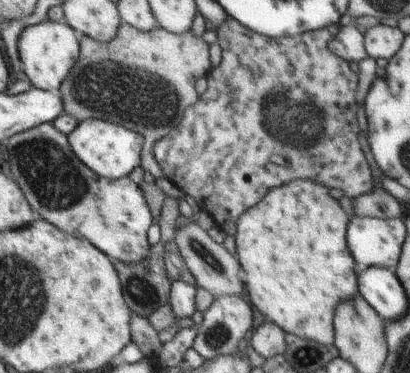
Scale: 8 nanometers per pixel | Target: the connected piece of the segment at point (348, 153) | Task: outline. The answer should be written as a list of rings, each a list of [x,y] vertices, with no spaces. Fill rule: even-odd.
[[[228,16],[228,17],[227,17],[227,21],[225,21],[225,22],[224,22],[224,23],[223,23],[223,24],[222,24],[222,25],[220,25],[220,26],[219,26],[219,28],[218,28],[218,36],[219,36],[219,45],[220,45],[220,50],[222,50],[222,57],[223,57],[223,59],[222,59],[222,61],[221,61],[221,62],[220,62],[220,64],[219,64],[219,67],[216,67],[216,68],[215,68],[215,69],[213,69],[213,68],[212,68],[212,69],[211,69],[211,70],[210,70],[210,73],[209,73],[209,74],[208,74],[208,75],[207,75],[207,76],[206,76],[206,77],[207,77],[207,83],[208,83],[208,85],[207,85],[207,90],[206,90],[206,91],[205,91],[205,92],[204,92],[204,93],[203,93],[203,94],[201,94],[201,95],[200,95],[200,96],[199,96],[199,99],[198,99],[198,100],[197,100],[197,101],[196,101],[196,102],[195,102],[195,103],[194,103],[194,104],[193,104],[193,105],[192,105],[192,106],[191,106],[191,107],[188,107],[188,110],[185,110],[185,111],[184,111],[184,114],[183,114],[183,117],[182,117],[182,118],[181,118],[181,121],[180,121],[180,122],[179,122],[179,124],[178,124],[178,125],[176,125],[176,126],[175,126],[175,127],[174,127],[174,128],[172,128],[172,130],[169,130],[169,133],[168,133],[168,134],[167,134],[167,135],[165,135],[165,136],[164,136],[164,137],[162,137],[162,138],[161,138],[161,140],[160,140],[160,141],[156,141],[156,142],[155,142],[155,145],[154,145],[154,146],[153,146],[153,153],[154,153],[154,156],[155,156],[155,159],[156,159],[156,162],[157,162],[157,163],[158,163],[158,164],[159,164],[159,165],[160,165],[160,166],[161,166],[161,169],[162,169],[162,172],[163,172],[163,174],[164,174],[164,177],[165,177],[165,178],[167,178],[167,179],[168,179],[168,180],[170,180],[170,181],[171,181],[171,182],[174,182],[174,184],[176,184],[176,185],[177,185],[177,186],[178,186],[178,187],[181,187],[181,188],[182,188],[182,189],[185,189],[185,190],[186,190],[186,191],[188,191],[188,194],[187,194],[187,196],[188,196],[188,199],[189,199],[189,200],[190,200],[190,201],[191,201],[191,202],[192,202],[192,203],[193,203],[193,204],[194,204],[194,206],[195,206],[195,207],[197,207],[197,208],[200,208],[200,209],[203,209],[203,210],[206,210],[206,211],[207,211],[207,212],[208,212],[208,213],[209,213],[209,215],[210,215],[210,216],[211,216],[211,217],[212,217],[212,218],[213,218],[213,219],[214,219],[214,220],[215,220],[215,224],[216,224],[216,226],[217,226],[217,227],[219,227],[219,228],[220,228],[220,229],[221,229],[221,230],[223,230],[223,231],[224,231],[224,232],[225,232],[225,233],[226,233],[226,234],[227,234],[227,235],[232,235],[232,234],[234,234],[234,232],[235,232],[235,227],[236,227],[236,224],[237,224],[237,218],[238,218],[238,217],[239,217],[239,216],[240,216],[240,215],[242,215],[242,214],[243,214],[243,212],[246,212],[246,211],[247,211],[247,210],[248,210],[248,209],[251,209],[251,208],[252,208],[252,206],[254,206],[254,205],[257,205],[257,204],[258,204],[258,203],[259,203],[259,202],[260,202],[260,199],[261,199],[261,198],[264,198],[264,195],[265,195],[265,194],[266,194],[266,193],[267,193],[267,192],[268,192],[268,190],[272,190],[272,187],[279,187],[279,186],[284,186],[284,183],[287,183],[287,182],[290,182],[290,181],[293,181],[293,180],[296,180],[296,179],[310,179],[310,180],[313,180],[313,181],[314,181],[314,182],[319,182],[319,183],[320,183],[320,184],[323,184],[323,185],[324,185],[324,186],[325,186],[325,187],[326,187],[326,188],[328,188],[328,189],[329,189],[329,188],[340,188],[340,190],[343,190],[343,192],[344,192],[344,194],[346,194],[346,196],[348,196],[348,197],[350,197],[350,198],[353,198],[353,197],[357,197],[357,196],[360,196],[360,195],[361,195],[361,194],[366,194],[366,193],[367,193],[367,192],[368,192],[368,191],[371,191],[371,190],[372,190],[372,189],[373,189],[373,188],[374,188],[374,187],[375,187],[375,185],[374,185],[374,184],[373,184],[373,170],[372,170],[372,169],[371,169],[371,166],[370,166],[370,165],[369,165],[369,164],[368,164],[368,161],[367,161],[367,158],[366,158],[366,155],[365,155],[365,152],[364,152],[364,151],[363,151],[363,149],[364,149],[364,148],[363,148],[363,147],[362,147],[362,146],[361,146],[361,145],[360,145],[360,138],[358,138],[358,136],[360,136],[360,128],[359,128],[359,127],[358,127],[358,121],[357,121],[357,119],[356,119],[356,111],[357,111],[357,106],[356,106],[356,102],[355,102],[355,99],[354,99],[354,98],[356,98],[356,90],[357,90],[357,86],[358,86],[358,76],[356,76],[356,74],[355,74],[355,73],[354,73],[354,72],[352,72],[352,68],[350,68],[350,63],[349,63],[349,62],[348,62],[348,61],[347,61],[347,60],[346,60],[346,59],[343,59],[343,58],[340,58],[340,57],[339,57],[339,56],[336,56],[336,55],[335,55],[335,54],[334,54],[334,53],[333,53],[333,52],[332,52],[332,51],[331,51],[331,50],[330,50],[330,49],[329,49],[329,48],[328,48],[328,43],[329,43],[329,39],[331,39],[331,38],[332,38],[332,37],[333,37],[333,35],[336,35],[336,34],[337,34],[337,31],[339,31],[339,30],[340,30],[340,29],[341,29],[341,27],[342,27],[342,26],[341,26],[341,25],[340,25],[340,24],[334,24],[334,25],[328,25],[328,26],[325,26],[325,27],[324,27],[324,28],[323,28],[323,29],[318,29],[318,30],[315,30],[315,32],[314,32],[314,33],[313,33],[313,32],[307,32],[307,33],[304,33],[304,34],[301,34],[301,35],[299,35],[299,36],[296,36],[296,37],[287,37],[287,38],[284,38],[284,37],[282,37],[282,38],[268,38],[268,37],[264,37],[264,36],[263,36],[263,35],[261,35],[261,34],[258,34],[258,33],[254,33],[254,32],[253,32],[253,30],[250,30],[250,29],[246,29],[246,28],[245,28],[245,26],[244,26],[244,25],[241,25],[241,24],[240,24],[240,22],[238,22],[238,21],[237,21],[237,20],[236,20],[236,18],[232,18],[232,17],[230,17],[230,16]],[[220,166],[222,166],[222,168],[224,168],[224,166],[226,166],[226,168],[228,168],[228,166],[238,166],[238,168],[234,168],[234,170],[236,170],[236,172],[232,172],[232,174],[236,174],[236,176],[228,176],[228,178],[226,178],[226,176],[220,176],[220,174],[218,174],[218,172],[212,172],[212,178],[210,178],[210,184],[208,184],[208,182],[206,182],[206,176],[204,176],[204,178],[202,178],[202,176],[196,176],[196,174],[206,174],[206,170],[220,170]]]

